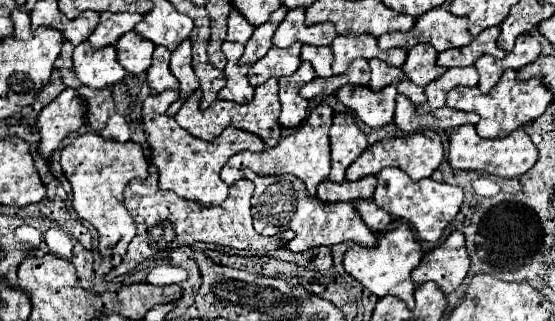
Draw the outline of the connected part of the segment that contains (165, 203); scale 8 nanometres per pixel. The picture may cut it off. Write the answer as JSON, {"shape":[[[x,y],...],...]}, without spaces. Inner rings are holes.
{"shape":[[[151,174],[147,180],[131,180],[125,188],[125,208],[133,216],[137,224],[137,236],[129,244],[127,254],[123,256],[123,262],[119,268],[115,268],[115,274],[127,274],[137,264],[141,264],[145,258],[157,254],[159,250],[177,250],[181,246],[189,246],[193,242],[213,242],[229,248],[241,248],[241,250],[275,250],[283,248],[295,234],[293,232],[281,232],[273,238],[261,236],[255,232],[251,224],[251,192],[253,182],[239,180],[231,186],[227,200],[221,206],[199,206],[195,202],[189,202],[185,198],[179,198],[175,192],[161,190],[158,186],[158,174]]]}

